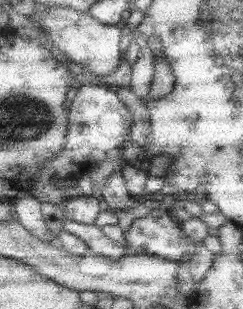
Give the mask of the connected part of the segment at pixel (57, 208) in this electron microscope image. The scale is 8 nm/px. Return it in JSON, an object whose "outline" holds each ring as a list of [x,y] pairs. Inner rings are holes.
{"outline":[[[86,195],[71,198],[65,203],[65,207],[61,204],[54,204],[51,210],[53,210],[53,216],[59,218],[59,223],[64,224],[67,219],[71,219],[71,221],[87,225],[95,225],[99,214],[104,212],[101,208],[101,201]]]}

